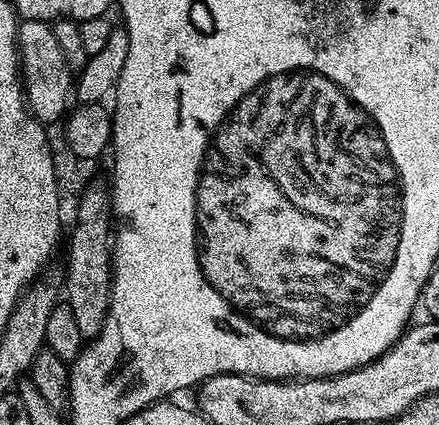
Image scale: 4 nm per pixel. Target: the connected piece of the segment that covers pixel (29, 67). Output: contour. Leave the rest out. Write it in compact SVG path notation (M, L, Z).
M23 19L16 28L16 44L20 47L24 96L32 117L45 124L59 123L69 113L68 101L71 103L74 98L74 72L66 64L66 56L62 56L62 47L51 25L42 20Z

